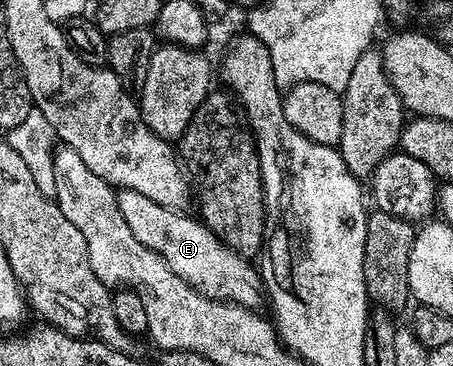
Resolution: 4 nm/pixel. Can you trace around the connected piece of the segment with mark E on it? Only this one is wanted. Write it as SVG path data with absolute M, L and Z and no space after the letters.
M121 190L116 196L118 209L122 211L122 221L126 221L130 233L146 245L186 285L190 285L198 293L223 303L237 303L240 307L259 308L266 299L264 280L255 266L251 267L245 256L232 251L221 243L211 229L205 227L199 218L184 215L183 210L175 207L163 207L158 201L150 201L150 197L142 197L142 193Z

